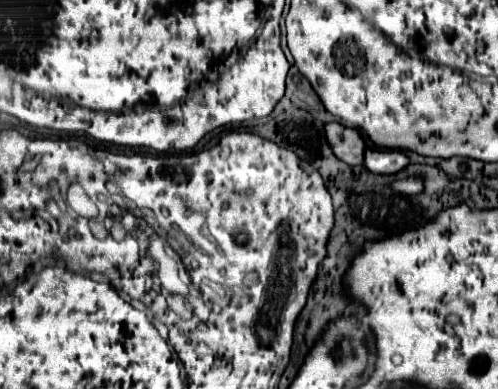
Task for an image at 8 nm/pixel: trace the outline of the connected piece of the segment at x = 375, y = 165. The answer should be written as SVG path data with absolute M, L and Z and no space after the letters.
M366 150L364 164L370 172L396 174L402 168L406 168L410 164L410 160L404 152L396 152L396 150L384 150L384 152L382 150Z

